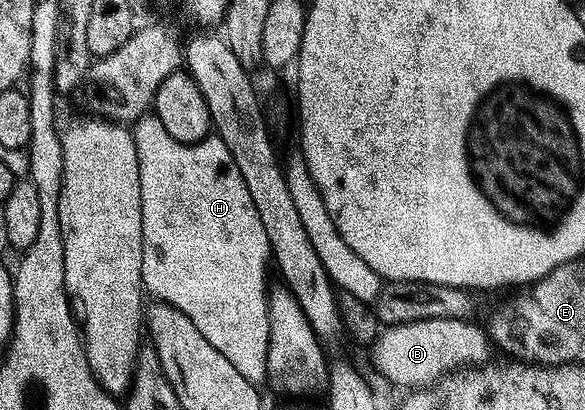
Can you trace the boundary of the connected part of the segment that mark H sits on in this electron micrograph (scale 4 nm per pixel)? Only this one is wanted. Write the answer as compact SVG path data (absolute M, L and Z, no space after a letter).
M146 114L132 125L133 142L135 154L139 164L139 190L141 191L141 217L143 218L143 270L141 271L141 282L146 293L153 295L154 301L162 304L175 306L191 322L195 322L195 330L243 374L251 383L260 385L265 380L265 367L267 366L267 338L269 337L269 298L267 295L267 283L265 284L265 271L271 268L271 253L267 234L263 230L261 216L255 210L255 202L251 202L251 194L247 194L247 186L243 182L243 174L239 174L239 166L231 158L231 150L227 150L221 139L216 136L208 136L199 141L198 144L180 144L171 138L163 128L163 123L154 114Z

